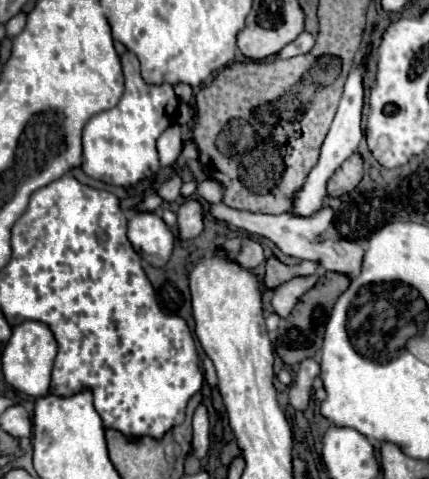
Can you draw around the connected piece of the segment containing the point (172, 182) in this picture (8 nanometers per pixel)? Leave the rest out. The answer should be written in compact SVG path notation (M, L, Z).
M177 174L177 176L173 176L173 178L169 178L161 188L159 188L159 196L163 196L163 200L167 200L167 202L179 202L179 198L181 198L181 186L183 186L183 180L181 180L181 176Z

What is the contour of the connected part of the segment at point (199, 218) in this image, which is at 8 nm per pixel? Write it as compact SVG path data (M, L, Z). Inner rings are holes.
M187 198L177 210L179 234L181 234L183 240L191 240L191 238L199 236L201 230L203 230L203 212L205 212L205 208L197 200L195 200L195 204L193 204L191 198Z

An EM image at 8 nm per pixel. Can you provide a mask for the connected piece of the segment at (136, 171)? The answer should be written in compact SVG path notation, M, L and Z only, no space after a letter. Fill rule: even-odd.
M133 52L121 56L125 92L119 104L111 110L99 112L83 130L83 172L95 180L113 186L133 186L143 178L153 176L159 166L157 138L165 128L175 124L179 116L179 98L169 84L151 86L141 78L139 60Z

